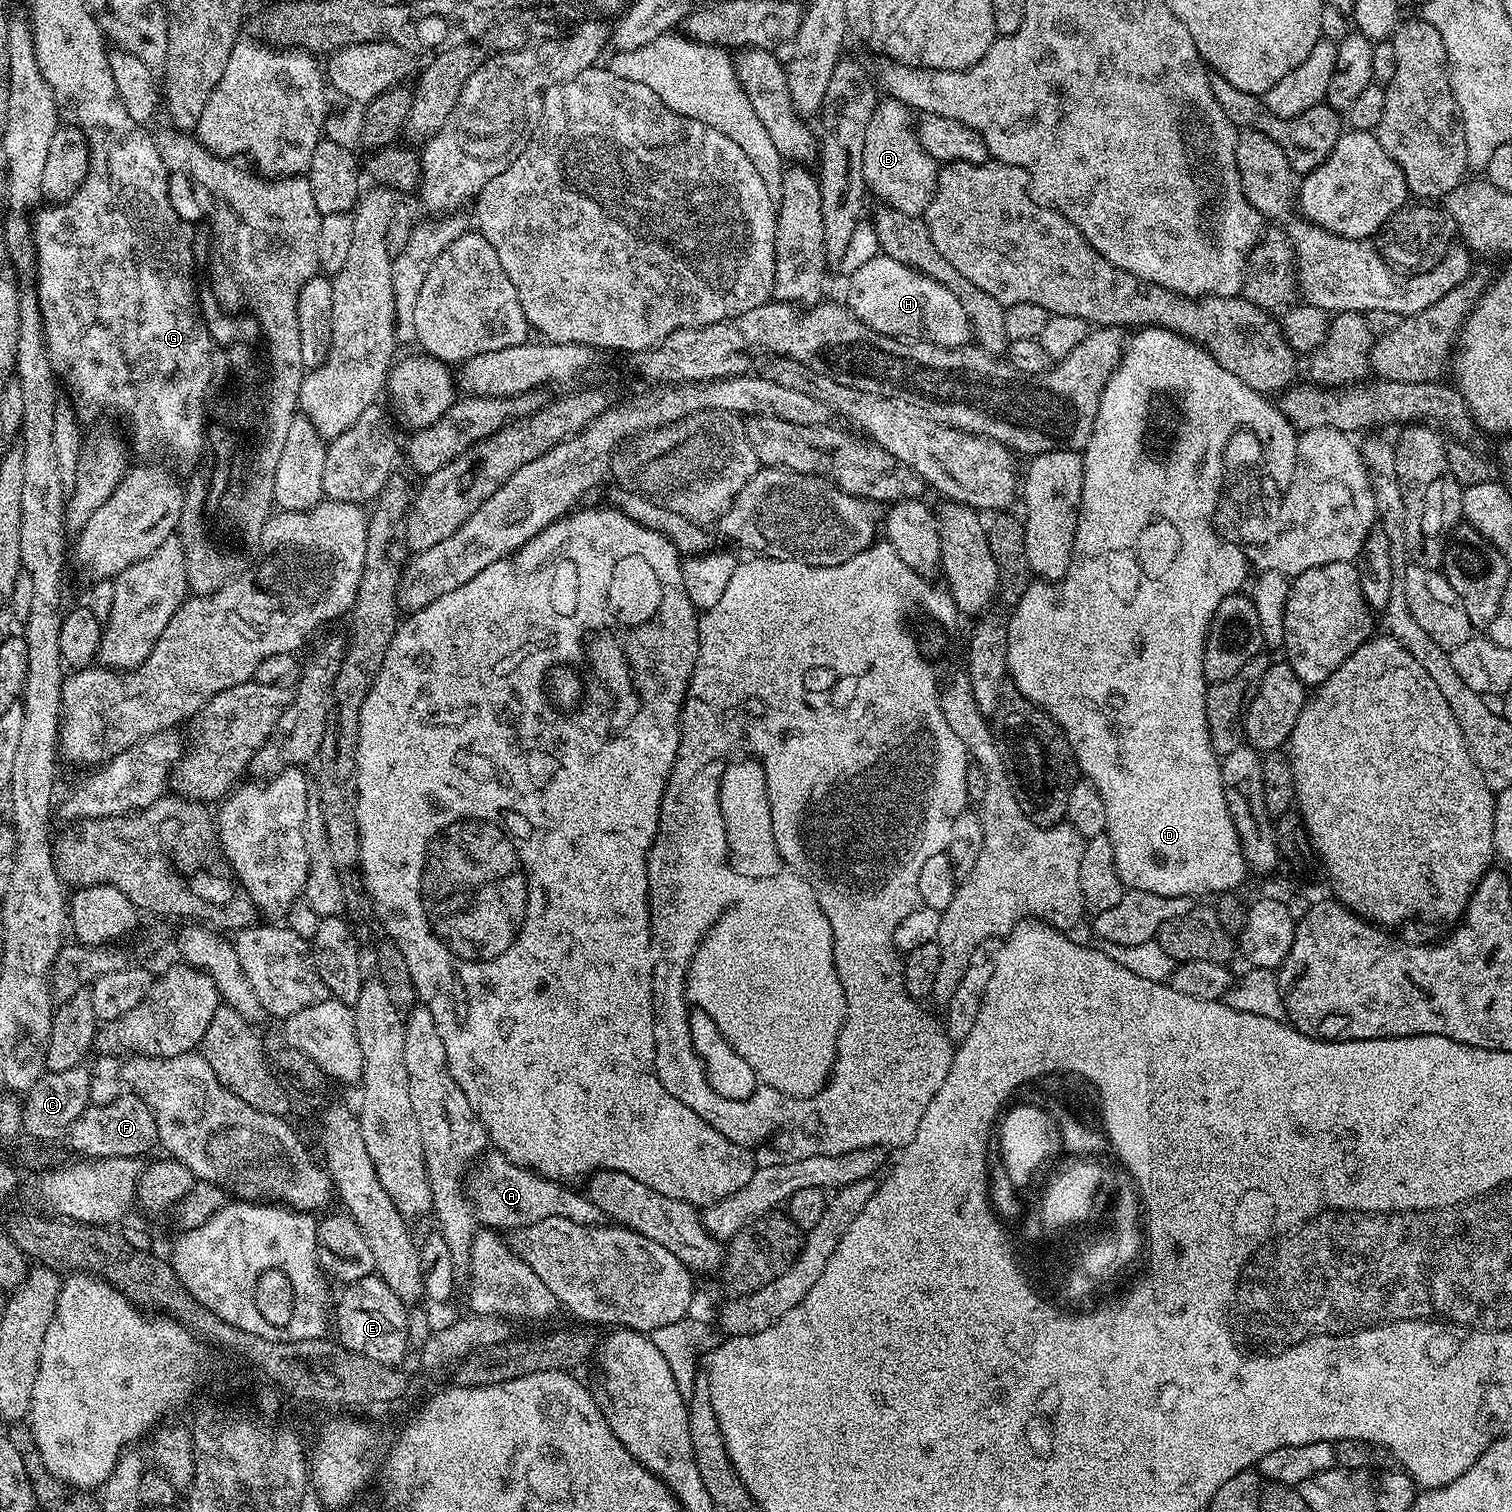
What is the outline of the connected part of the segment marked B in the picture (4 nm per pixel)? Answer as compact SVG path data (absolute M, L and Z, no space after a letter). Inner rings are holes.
M884 98L877 103L870 126L866 126L866 142L862 142L862 174L867 191L884 200L880 202L887 207L902 214L923 217L936 192L938 162L922 150L912 116L910 109L897 100Z

